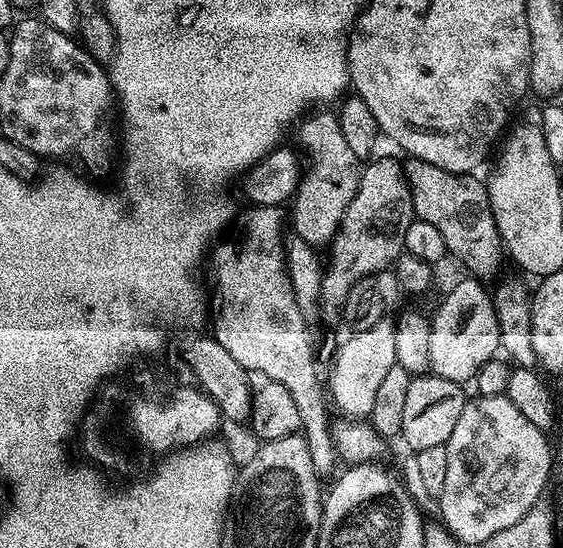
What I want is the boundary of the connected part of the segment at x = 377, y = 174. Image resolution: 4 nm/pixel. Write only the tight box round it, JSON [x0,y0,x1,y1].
[318,159,416,324]

